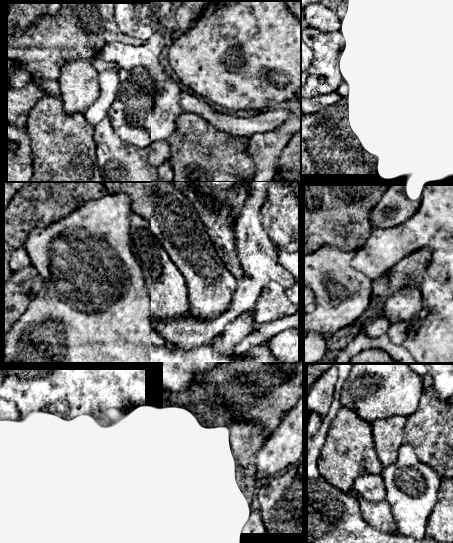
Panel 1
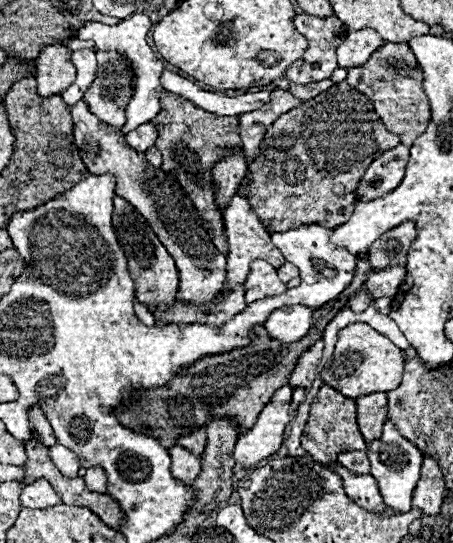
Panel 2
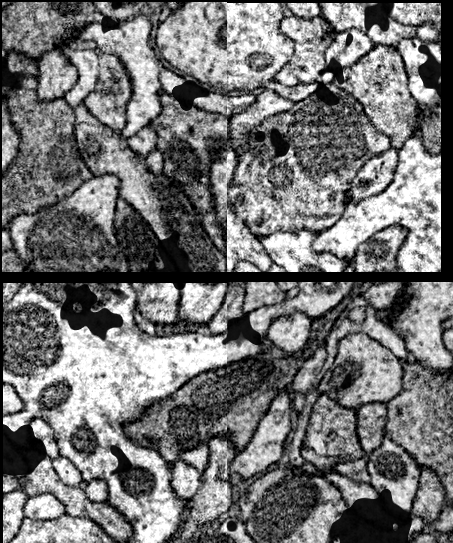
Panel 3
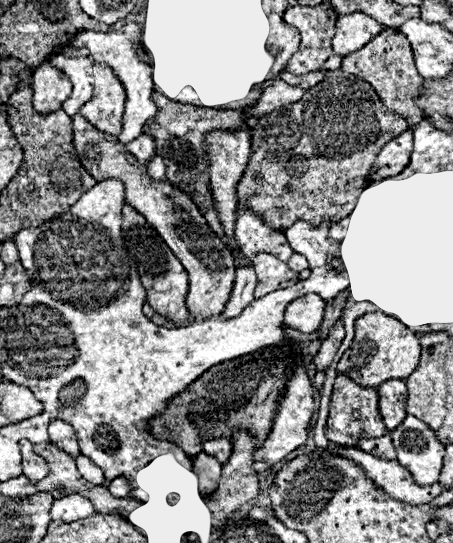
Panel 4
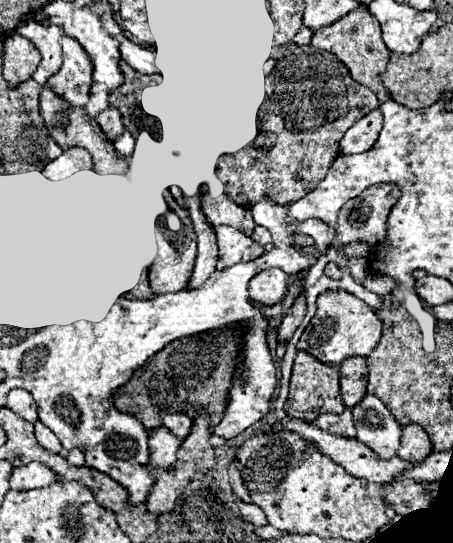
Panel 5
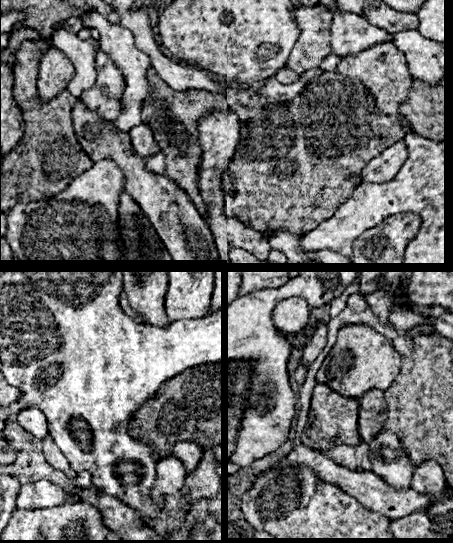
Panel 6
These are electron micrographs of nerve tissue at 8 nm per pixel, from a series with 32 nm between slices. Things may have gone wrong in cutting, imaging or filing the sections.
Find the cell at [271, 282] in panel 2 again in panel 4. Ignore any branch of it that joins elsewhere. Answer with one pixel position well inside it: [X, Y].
[272, 274]

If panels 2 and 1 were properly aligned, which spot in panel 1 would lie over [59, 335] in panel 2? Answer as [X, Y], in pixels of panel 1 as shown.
[75, 354]

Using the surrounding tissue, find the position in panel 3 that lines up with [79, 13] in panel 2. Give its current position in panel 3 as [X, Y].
[81, 14]

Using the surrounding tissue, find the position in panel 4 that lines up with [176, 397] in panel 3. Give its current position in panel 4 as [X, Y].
[193, 387]

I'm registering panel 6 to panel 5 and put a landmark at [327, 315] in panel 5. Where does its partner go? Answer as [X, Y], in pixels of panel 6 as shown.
[349, 347]

